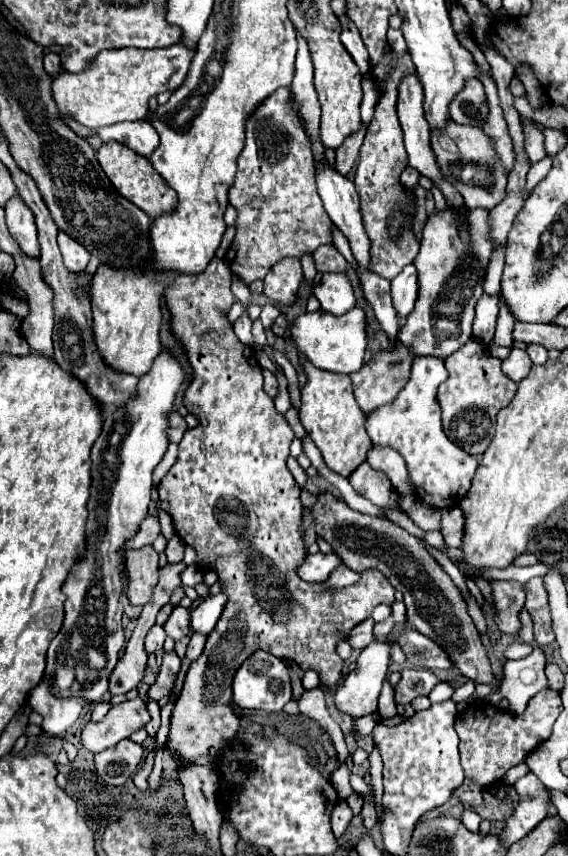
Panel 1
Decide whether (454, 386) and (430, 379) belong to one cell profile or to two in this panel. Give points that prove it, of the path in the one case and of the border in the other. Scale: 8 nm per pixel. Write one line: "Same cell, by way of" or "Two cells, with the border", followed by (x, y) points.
Two cells, with the border (444, 359), (449, 372), (449, 378), (438, 388), (436, 396), (441, 408), (444, 432), (464, 452), (479, 458)

